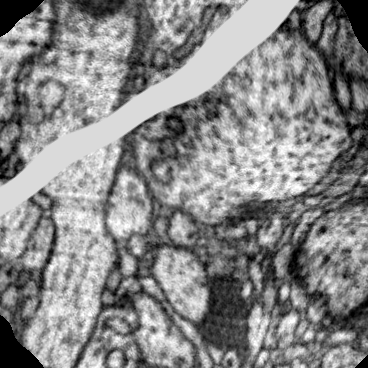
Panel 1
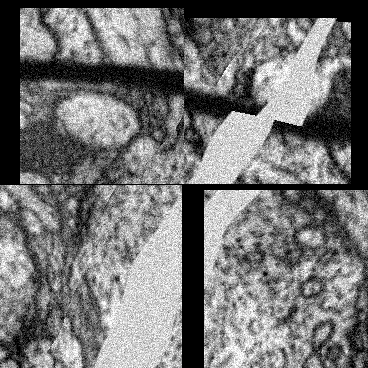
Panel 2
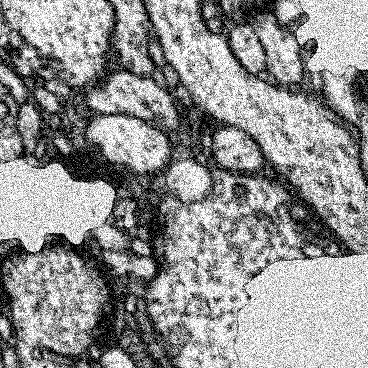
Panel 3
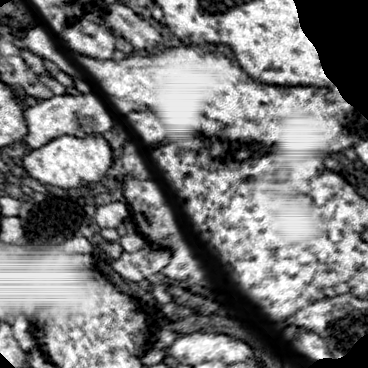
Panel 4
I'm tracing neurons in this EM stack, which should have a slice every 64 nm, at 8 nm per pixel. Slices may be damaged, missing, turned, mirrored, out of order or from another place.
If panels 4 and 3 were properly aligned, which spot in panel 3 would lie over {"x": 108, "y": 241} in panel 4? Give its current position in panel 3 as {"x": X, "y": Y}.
{"x": 112, "y": 227}

